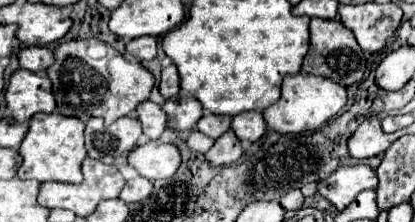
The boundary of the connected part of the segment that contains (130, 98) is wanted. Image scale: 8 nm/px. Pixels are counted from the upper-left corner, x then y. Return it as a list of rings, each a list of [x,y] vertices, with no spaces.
[[[96,38],[64,42],[54,48],[54,54],[56,62],[48,68],[48,78],[52,80],[58,112],[64,116],[76,116],[82,122],[98,116],[110,126],[118,118],[130,116],[138,104],[148,100],[156,82],[152,72],[140,62],[130,62],[112,46]]]

